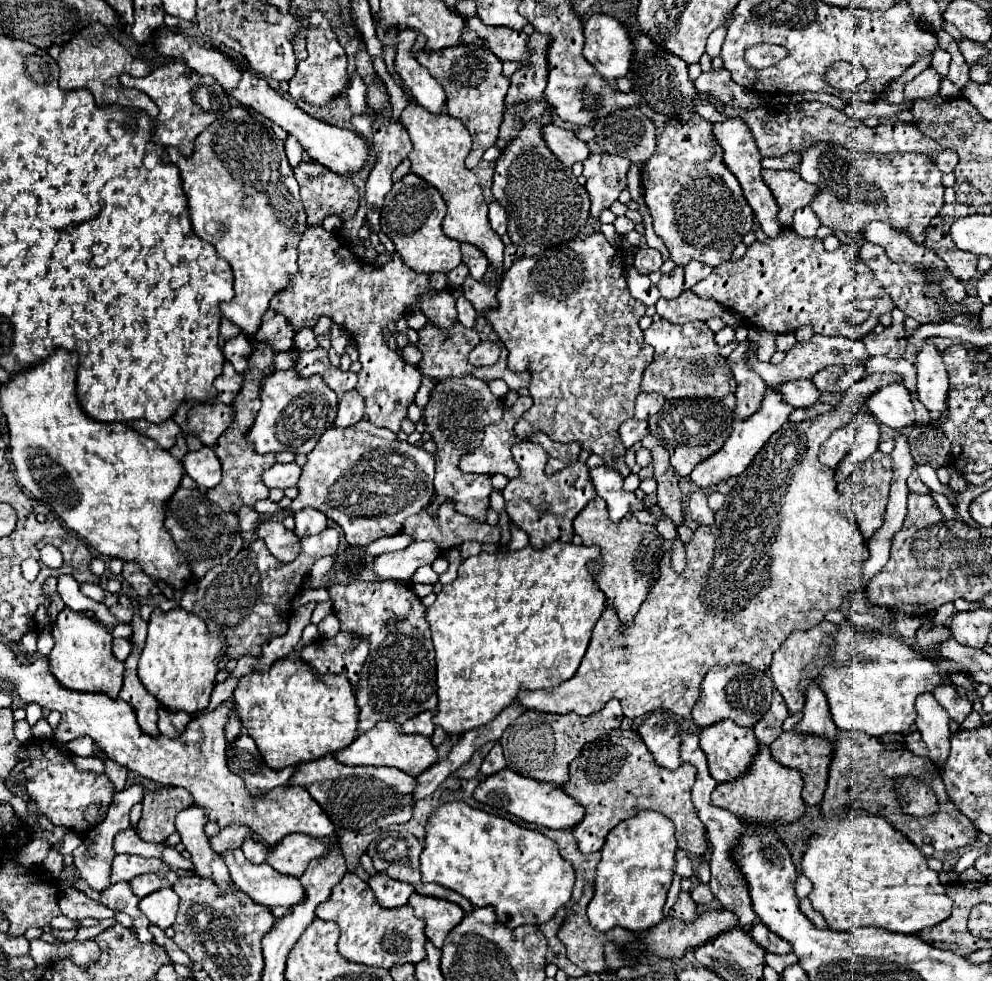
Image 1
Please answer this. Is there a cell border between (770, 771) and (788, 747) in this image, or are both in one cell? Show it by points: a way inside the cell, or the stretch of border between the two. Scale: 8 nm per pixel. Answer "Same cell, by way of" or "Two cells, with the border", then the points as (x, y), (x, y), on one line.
Two cells, with the border (769, 747), (774, 760), (779, 765), (798, 770), (802, 775), (804, 781), (802, 796), (806, 805)

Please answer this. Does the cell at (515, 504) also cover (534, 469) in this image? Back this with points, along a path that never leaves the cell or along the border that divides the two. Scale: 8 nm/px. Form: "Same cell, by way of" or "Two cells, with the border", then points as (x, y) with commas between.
Same cell, by way of (520, 486)

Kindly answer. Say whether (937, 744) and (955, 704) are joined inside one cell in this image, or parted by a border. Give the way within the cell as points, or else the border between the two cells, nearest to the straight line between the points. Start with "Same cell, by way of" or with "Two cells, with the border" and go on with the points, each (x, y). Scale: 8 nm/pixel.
Two cells, with the border (933, 693), (934, 698), (936, 698), (936, 700), (940, 703), (940, 706), (942, 706), (942, 708), (946, 710), (947, 715), (950, 715), (951, 719)

